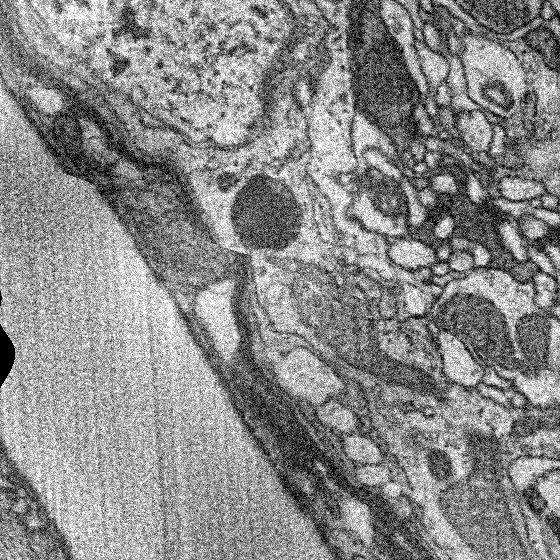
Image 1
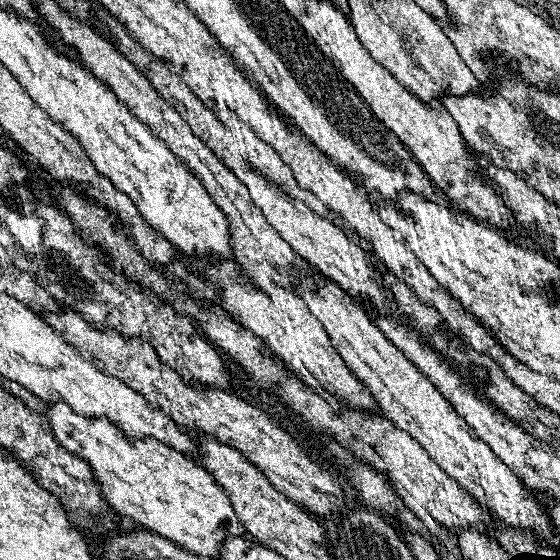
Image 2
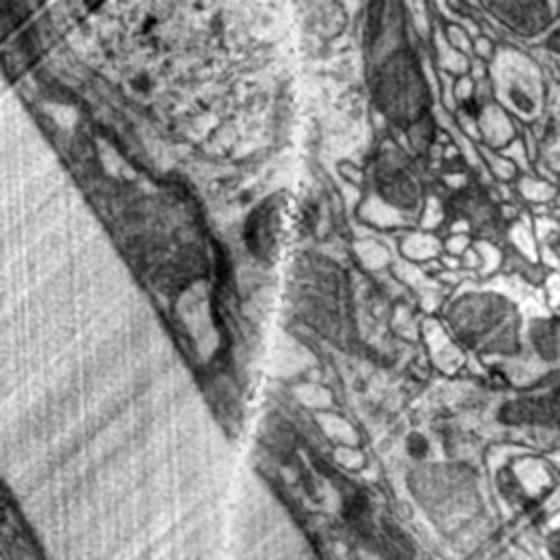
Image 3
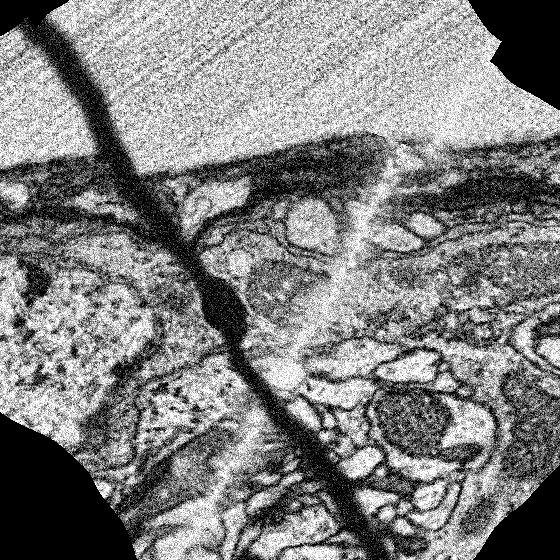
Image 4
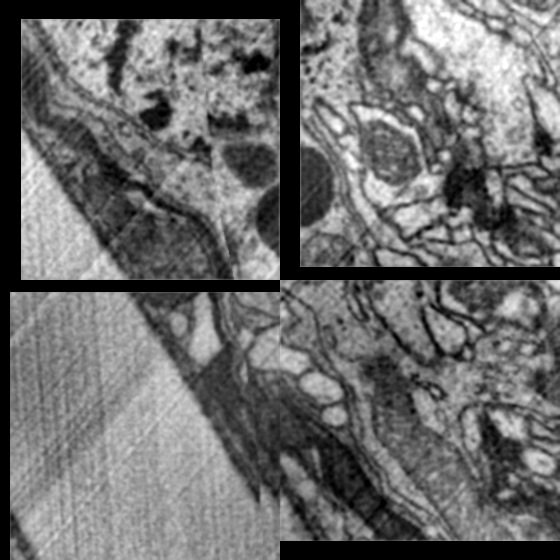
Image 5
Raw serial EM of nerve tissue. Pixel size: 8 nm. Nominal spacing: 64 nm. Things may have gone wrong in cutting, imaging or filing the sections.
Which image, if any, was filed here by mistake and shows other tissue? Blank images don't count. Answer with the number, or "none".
2

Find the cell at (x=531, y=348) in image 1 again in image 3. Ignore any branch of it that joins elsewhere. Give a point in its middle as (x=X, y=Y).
(x=505, y=320)

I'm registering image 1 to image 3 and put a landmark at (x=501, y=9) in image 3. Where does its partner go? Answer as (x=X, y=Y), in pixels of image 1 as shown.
(x=478, y=9)

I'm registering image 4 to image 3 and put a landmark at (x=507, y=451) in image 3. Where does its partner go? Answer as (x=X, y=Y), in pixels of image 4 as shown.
(x=536, y=349)

